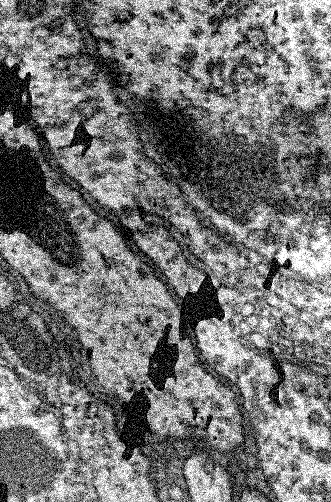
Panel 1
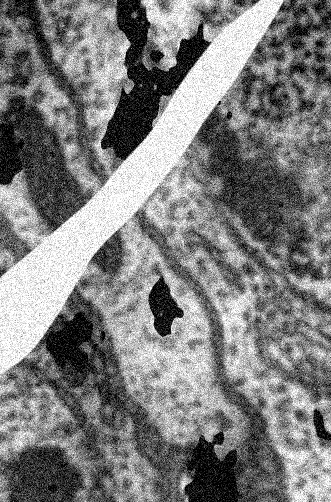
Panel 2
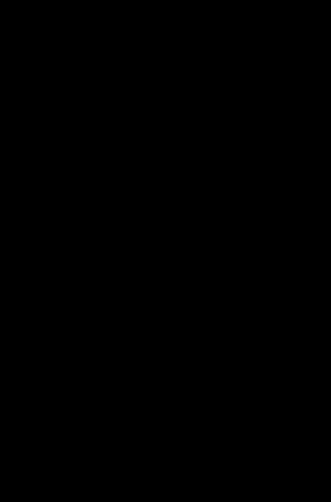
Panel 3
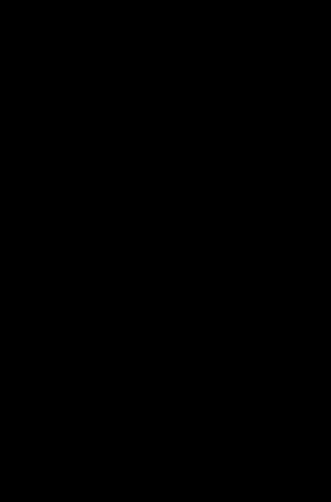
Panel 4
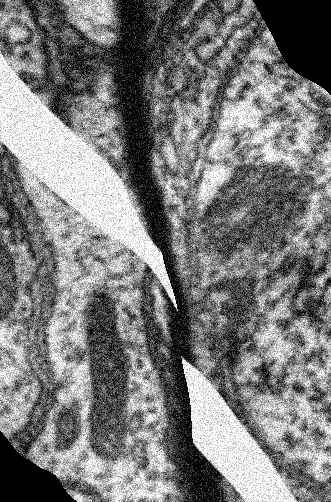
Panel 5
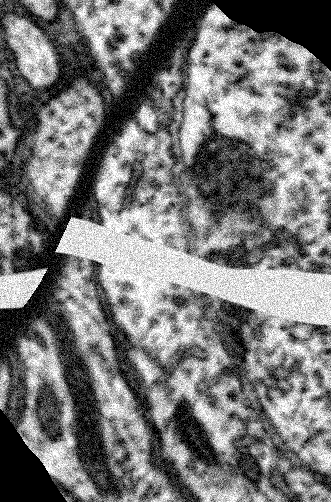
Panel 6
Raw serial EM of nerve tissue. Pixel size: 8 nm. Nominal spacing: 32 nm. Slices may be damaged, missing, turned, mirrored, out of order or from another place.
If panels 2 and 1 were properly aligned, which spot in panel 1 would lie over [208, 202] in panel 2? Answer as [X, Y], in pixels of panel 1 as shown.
[170, 183]

